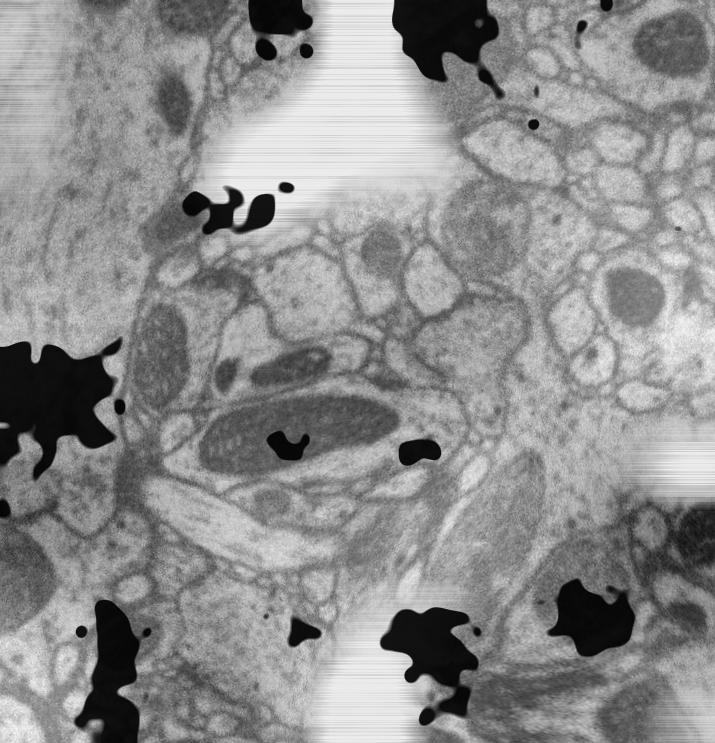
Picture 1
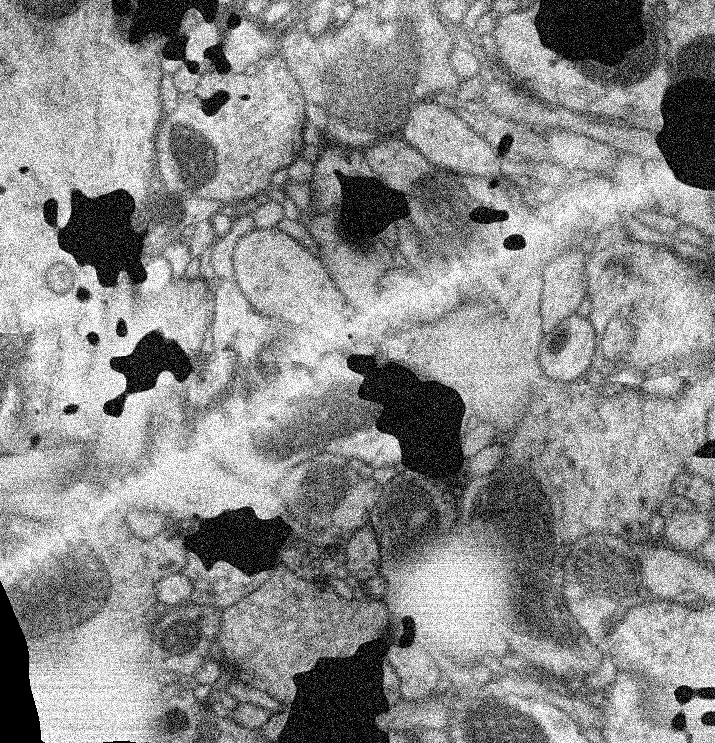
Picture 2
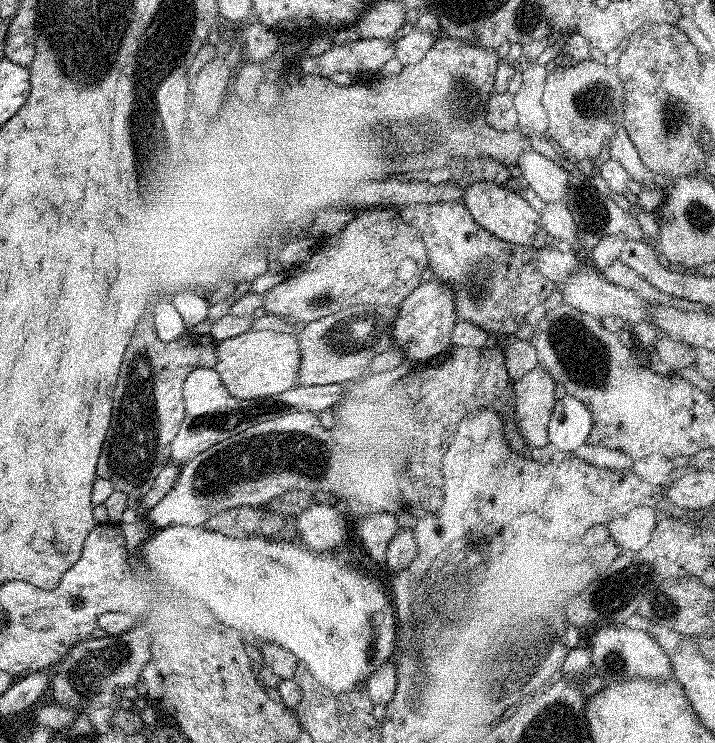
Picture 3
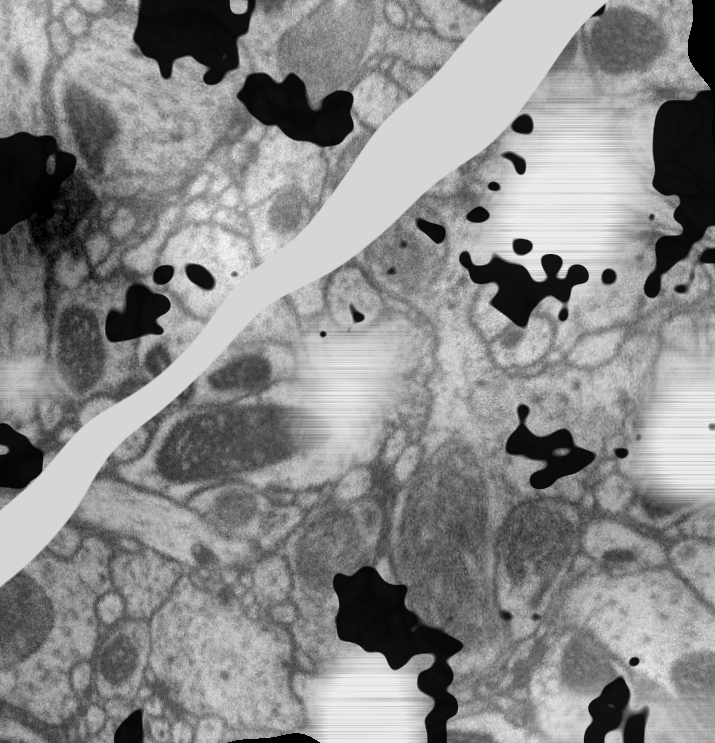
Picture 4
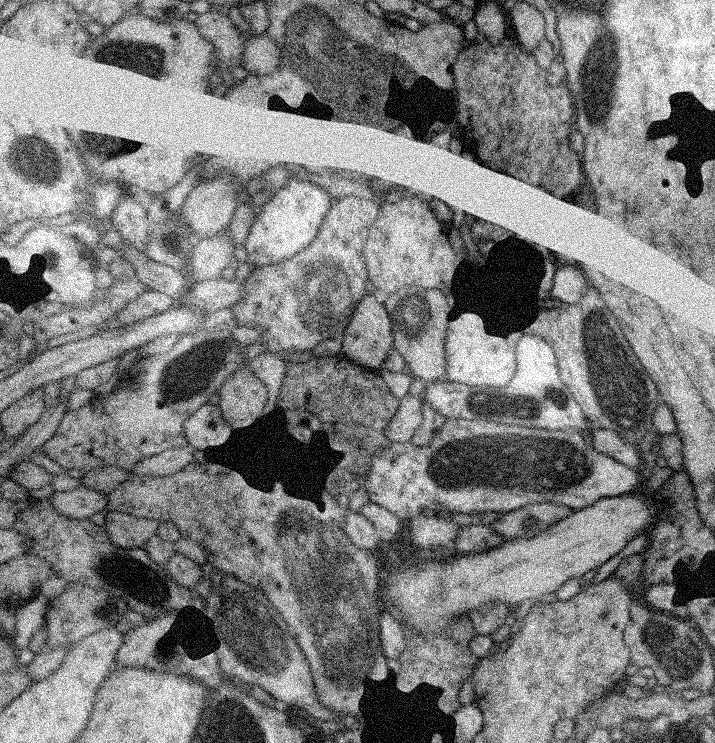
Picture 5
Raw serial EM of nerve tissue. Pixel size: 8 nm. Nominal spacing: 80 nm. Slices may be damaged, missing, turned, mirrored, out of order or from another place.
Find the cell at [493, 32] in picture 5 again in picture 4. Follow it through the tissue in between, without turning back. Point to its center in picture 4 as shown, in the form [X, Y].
[324, 43]

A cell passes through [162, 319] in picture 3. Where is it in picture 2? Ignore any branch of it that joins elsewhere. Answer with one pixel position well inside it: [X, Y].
[154, 278]

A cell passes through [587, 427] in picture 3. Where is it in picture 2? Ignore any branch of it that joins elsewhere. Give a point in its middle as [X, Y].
[569, 349]

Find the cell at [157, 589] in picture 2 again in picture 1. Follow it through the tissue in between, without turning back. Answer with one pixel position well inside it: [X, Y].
[134, 590]

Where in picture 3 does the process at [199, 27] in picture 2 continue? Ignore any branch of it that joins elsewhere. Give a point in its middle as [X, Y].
[209, 87]

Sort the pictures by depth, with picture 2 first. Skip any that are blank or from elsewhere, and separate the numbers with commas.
2, 4, 1, 5, 3

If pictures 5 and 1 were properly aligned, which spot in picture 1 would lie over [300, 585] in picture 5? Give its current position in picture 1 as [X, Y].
[523, 531]

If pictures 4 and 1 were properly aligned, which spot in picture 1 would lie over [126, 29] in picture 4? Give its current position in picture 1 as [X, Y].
[267, 76]

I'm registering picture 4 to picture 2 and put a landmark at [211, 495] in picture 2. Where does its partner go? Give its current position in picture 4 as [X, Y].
[115, 511]

